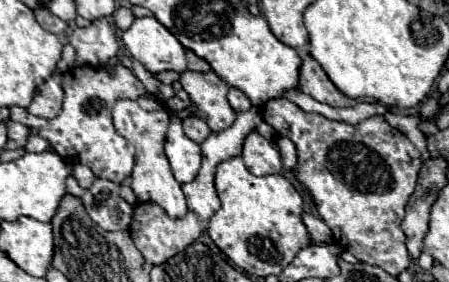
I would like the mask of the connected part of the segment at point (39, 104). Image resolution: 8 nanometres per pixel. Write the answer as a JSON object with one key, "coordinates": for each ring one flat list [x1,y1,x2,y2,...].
{"coordinates":[[53,73,49,81,45,81,39,89,39,93,33,97,31,105,27,107,27,111,31,115,39,115,39,117,51,117,59,113,59,103,63,99,63,89,61,89,61,73]]}

